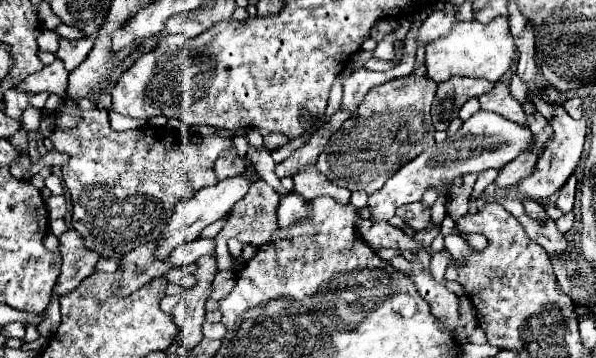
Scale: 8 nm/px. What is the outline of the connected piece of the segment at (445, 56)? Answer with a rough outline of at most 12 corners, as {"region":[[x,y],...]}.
{"region":[[504,18],[454,24],[426,46],[426,78],[498,82],[516,46]]}

